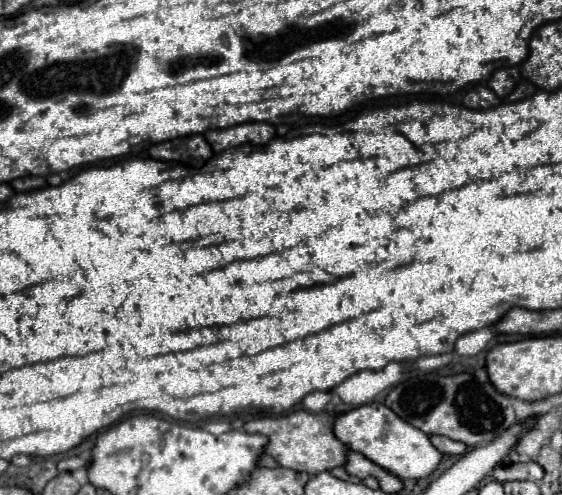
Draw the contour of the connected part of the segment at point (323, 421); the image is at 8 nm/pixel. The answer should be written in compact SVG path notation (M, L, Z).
M294 410L282 416L266 416L266 418L248 420L244 424L244 430L252 434L268 436L268 444L264 452L270 454L282 468L308 472L310 476L314 476L318 472L344 466L348 448L332 434L332 418L328 414L312 414L306 410Z

